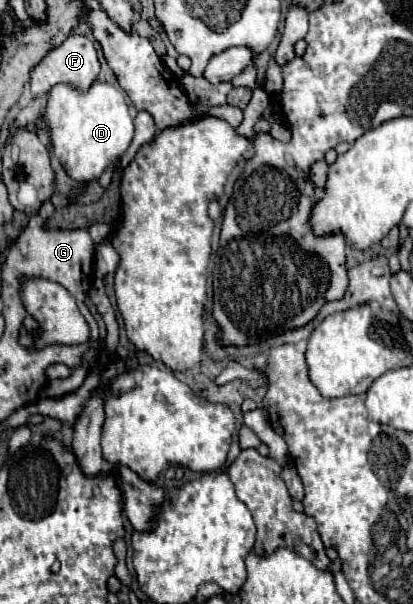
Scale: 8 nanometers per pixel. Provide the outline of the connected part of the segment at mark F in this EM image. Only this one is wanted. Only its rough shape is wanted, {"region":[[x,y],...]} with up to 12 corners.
{"region":[[70,34],[32,68],[32,96],[54,84],[88,90],[98,78],[94,44]]}

